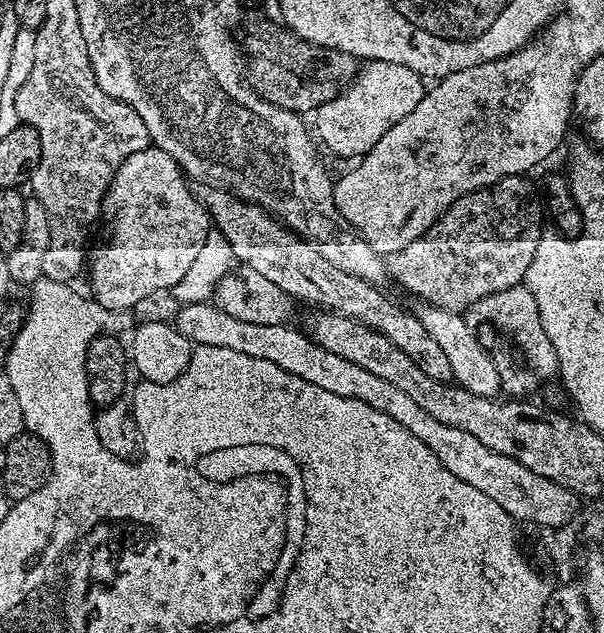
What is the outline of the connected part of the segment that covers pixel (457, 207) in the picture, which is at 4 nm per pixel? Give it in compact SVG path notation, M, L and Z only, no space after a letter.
M525 175L520 176L505 176L496 182L492 182L483 188L477 188L475 192L464 194L452 207L444 212L435 224L428 229L427 232L420 238L416 238L416 242L410 242L408 246L404 246L404 250L399 252L389 253L384 260L384 268L400 287L406 292L411 292L418 300L423 300L423 305L431 308L443 308L444 311L456 312L459 314L465 313L465 308L481 305L482 301L486 300L492 294L496 294L500 290L508 290L509 288L517 288L523 283L528 274L528 266L532 266L532 258L536 258L536 246L540 246L540 238L544 231L542 218L544 219L544 204L543 201L537 200L538 192L529 184Z

